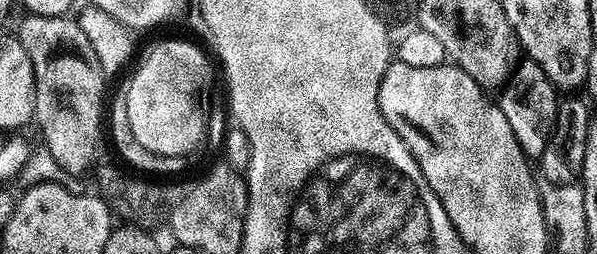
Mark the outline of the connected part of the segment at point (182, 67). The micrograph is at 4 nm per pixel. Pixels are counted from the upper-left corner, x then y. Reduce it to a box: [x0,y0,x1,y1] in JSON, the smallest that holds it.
[125,39,207,155]

